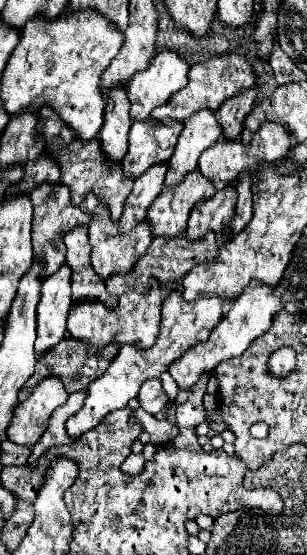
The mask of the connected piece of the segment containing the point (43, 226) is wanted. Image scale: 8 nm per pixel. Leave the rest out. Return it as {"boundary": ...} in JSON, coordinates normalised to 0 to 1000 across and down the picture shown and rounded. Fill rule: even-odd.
{"boundary":[[[134,333],[101,348],[101,362],[107,362],[107,413],[101,413],[107,463],[134,463],[134,470],[147,470],[147,492],[134,495],[147,503],[186,492],[186,485],[212,470],[212,438],[205,438],[212,420],[225,420],[251,405],[290,405],[303,391],[290,384],[270,384],[257,373],[225,369],[231,351],[212,333]]]}

